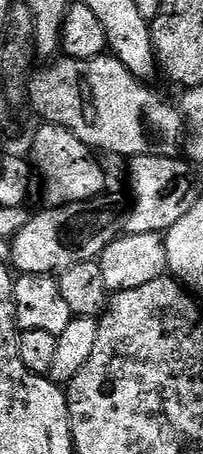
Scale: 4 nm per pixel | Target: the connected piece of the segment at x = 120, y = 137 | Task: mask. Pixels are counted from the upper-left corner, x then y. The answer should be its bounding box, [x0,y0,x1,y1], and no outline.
[28,53,186,157]

